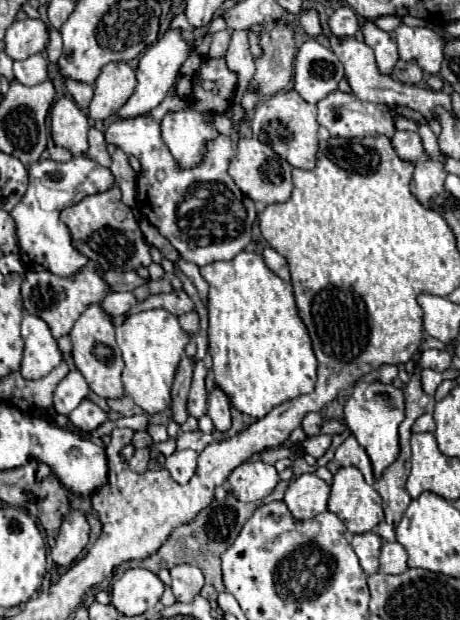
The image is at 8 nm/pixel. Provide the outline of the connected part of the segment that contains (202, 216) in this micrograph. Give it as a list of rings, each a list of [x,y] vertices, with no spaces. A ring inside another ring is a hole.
[[[149,115],[119,119],[107,127],[107,143],[135,155],[141,163],[137,177],[137,207],[141,215],[169,239],[185,261],[199,267],[213,261],[229,261],[251,241],[251,221],[243,203],[243,193],[227,173],[235,155],[231,139],[219,135],[207,143],[207,155],[195,169],[179,169],[161,139],[161,127]]]

